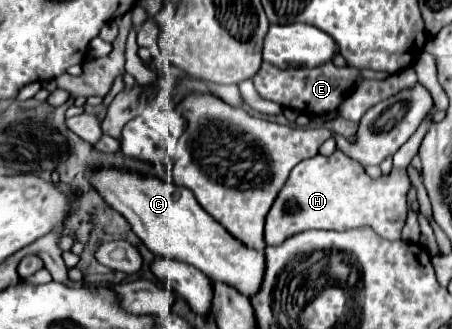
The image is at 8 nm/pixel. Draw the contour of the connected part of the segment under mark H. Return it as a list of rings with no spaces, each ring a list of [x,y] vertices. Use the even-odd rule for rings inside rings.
[[[336,150],[330,156],[316,154],[302,160],[290,174],[288,182],[274,200],[264,228],[266,246],[278,246],[286,238],[318,228],[318,230],[354,230],[370,226],[380,238],[400,240],[402,226],[406,222],[406,192],[410,188],[410,178],[406,170],[392,170],[390,176],[378,180],[370,178],[364,168]]]

